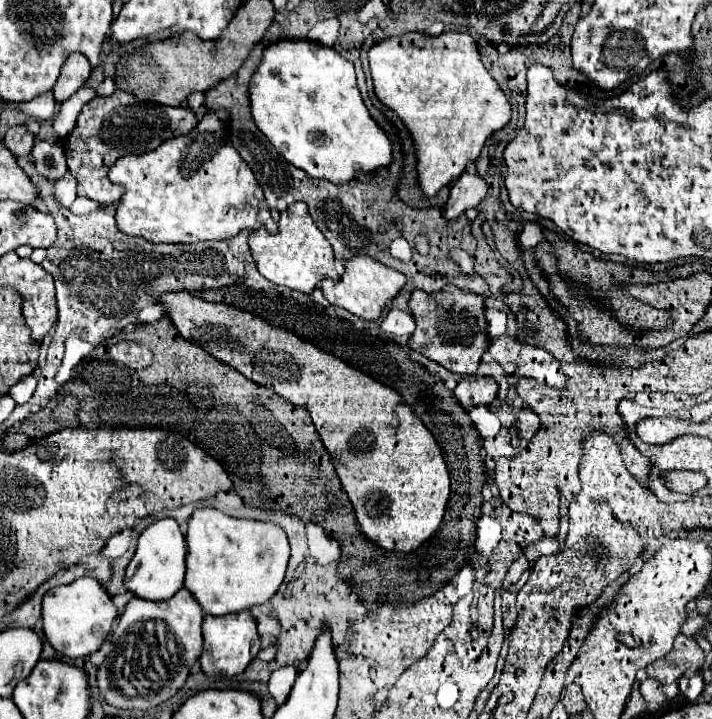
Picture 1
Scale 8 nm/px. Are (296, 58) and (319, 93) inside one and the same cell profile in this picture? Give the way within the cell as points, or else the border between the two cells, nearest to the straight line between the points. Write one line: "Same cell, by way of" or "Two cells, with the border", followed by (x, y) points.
Same cell, by way of (320, 93)

